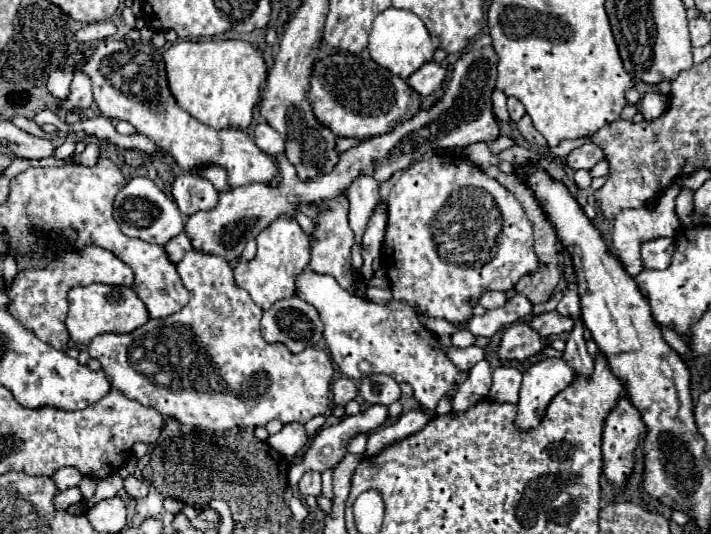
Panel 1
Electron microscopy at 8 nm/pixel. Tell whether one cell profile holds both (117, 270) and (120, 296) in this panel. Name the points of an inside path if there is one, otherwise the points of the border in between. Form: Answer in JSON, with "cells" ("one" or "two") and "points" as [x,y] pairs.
{"cells":"two","points":[[72,345],[65,322],[69,313],[67,296],[74,287],[86,286],[90,283],[133,287]]}

